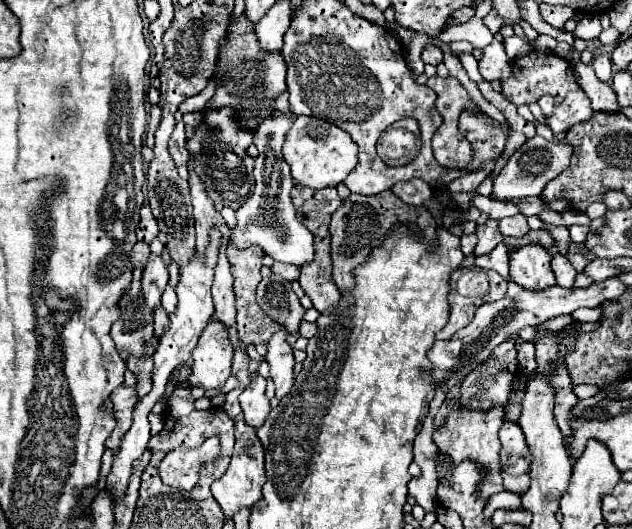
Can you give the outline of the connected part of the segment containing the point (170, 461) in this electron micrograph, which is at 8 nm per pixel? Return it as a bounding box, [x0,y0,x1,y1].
[159,439,219,491]

